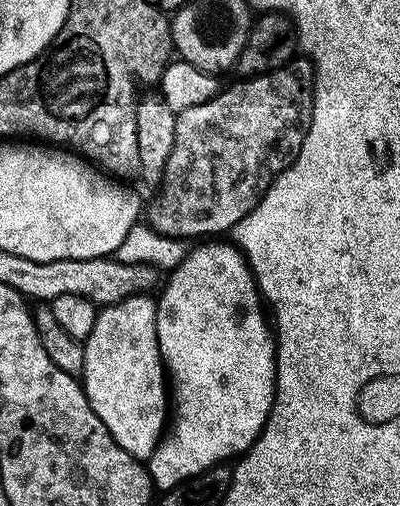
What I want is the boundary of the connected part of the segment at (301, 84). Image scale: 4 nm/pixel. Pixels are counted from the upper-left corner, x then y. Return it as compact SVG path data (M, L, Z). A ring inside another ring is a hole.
M295 57L286 64L285 67L277 67L275 71L269 71L263 75L251 75L237 80L231 87L223 86L217 94L202 104L192 105L177 112L174 124L176 125L176 139L172 141L172 157L168 157L168 165L164 165L164 177L157 188L158 196L154 199L154 204L150 207L148 222L154 230L161 235L167 235L173 239L183 241L197 240L199 237L222 237L225 233L233 232L237 225L248 213L252 213L255 205L262 200L262 195L270 188L270 182L276 178L285 167L289 167L294 156L298 154L300 145L310 128L310 118L314 108L314 68L309 59L305 57Z

